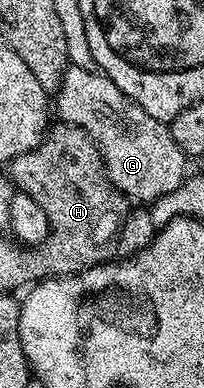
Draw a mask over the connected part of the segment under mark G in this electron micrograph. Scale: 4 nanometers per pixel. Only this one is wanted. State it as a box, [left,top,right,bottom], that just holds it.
[56,65,188,203]

